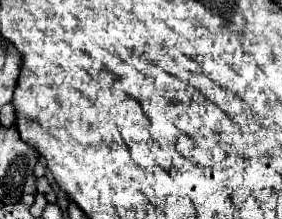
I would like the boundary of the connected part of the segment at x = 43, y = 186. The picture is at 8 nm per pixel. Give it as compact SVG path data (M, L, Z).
M46 177L36 179L36 191L42 193L48 203L56 203L56 195L54 195L54 191L52 191L52 187L50 187L50 183L48 183Z

